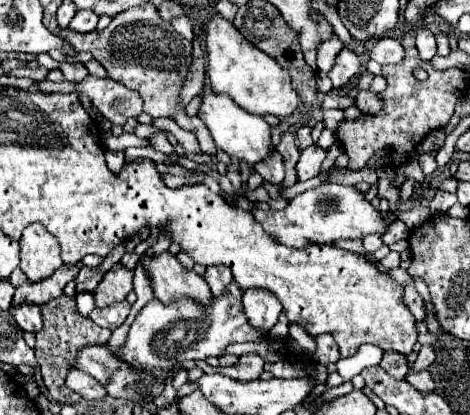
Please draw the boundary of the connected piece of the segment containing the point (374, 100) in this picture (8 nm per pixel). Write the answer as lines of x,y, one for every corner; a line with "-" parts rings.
360,91
358,93
358,109
362,111
362,113
368,113
368,115
374,115
374,113
378,113
380,111
380,95
378,93
374,93
374,91

